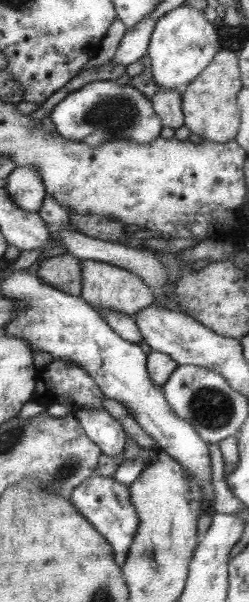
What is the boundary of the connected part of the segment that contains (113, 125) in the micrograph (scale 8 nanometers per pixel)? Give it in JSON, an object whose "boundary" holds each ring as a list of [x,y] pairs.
{"boundary":[[[96,80],[67,94],[52,106],[48,116],[57,134],[65,140],[77,140],[81,144],[99,146],[109,140],[133,140],[151,142],[159,137],[162,124],[152,108],[152,103],[130,83],[117,84],[110,80]]]}

